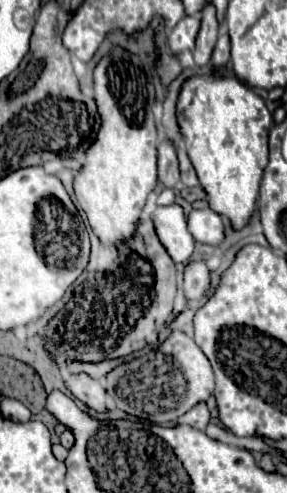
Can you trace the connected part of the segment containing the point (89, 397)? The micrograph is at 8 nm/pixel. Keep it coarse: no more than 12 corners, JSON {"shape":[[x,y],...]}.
{"shape":[[85,372],[71,374],[65,386],[85,406],[103,412],[105,388]]}

